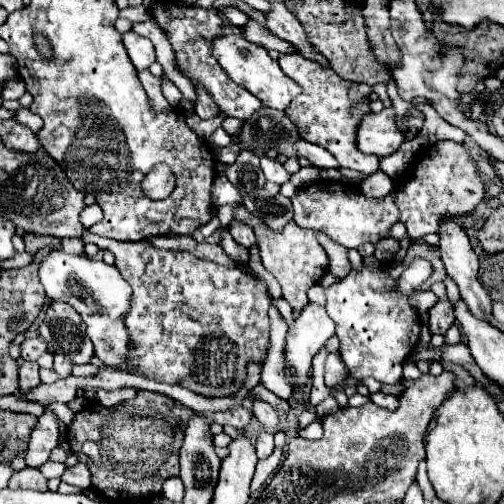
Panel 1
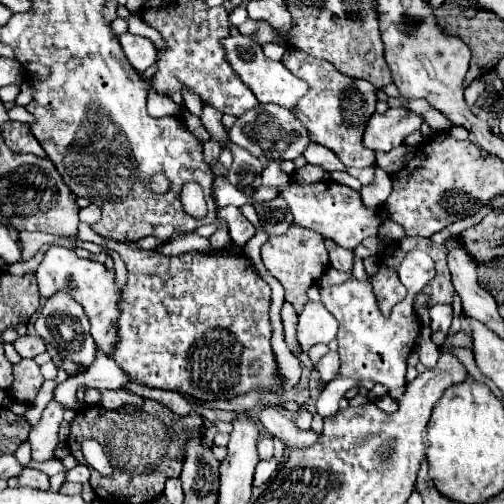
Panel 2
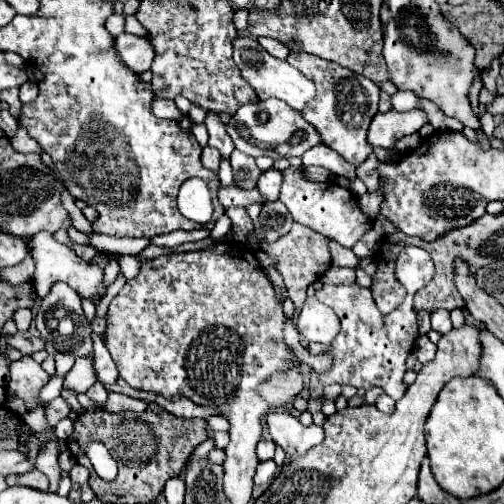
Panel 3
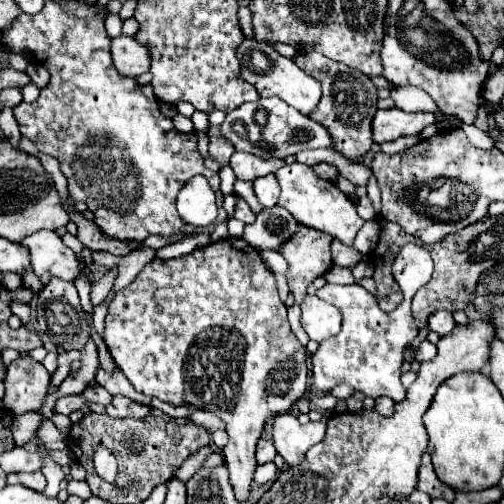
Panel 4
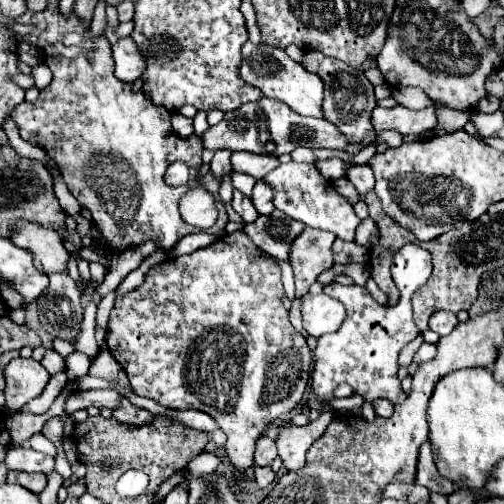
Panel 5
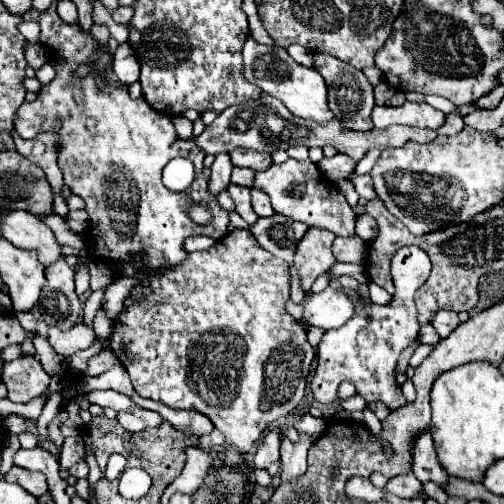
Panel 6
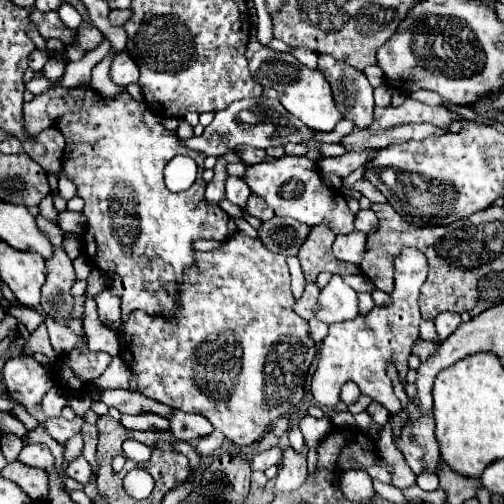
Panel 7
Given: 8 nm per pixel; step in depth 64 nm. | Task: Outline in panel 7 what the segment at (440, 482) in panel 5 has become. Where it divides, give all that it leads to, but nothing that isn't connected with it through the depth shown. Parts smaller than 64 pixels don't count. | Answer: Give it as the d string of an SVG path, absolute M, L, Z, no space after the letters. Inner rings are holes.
M412 416L412 420L404 424L404 432L400 440L396 440L396 448L404 454L414 474L422 474L422 472L438 474L438 466L442 458L434 438L432 416Z

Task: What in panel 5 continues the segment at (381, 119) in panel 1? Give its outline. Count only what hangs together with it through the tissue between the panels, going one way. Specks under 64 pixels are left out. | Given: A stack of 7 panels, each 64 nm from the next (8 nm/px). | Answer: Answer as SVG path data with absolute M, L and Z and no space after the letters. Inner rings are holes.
M376 106L372 112L372 124L376 134L384 130L394 130L400 134L424 134L436 128L434 108L424 110L408 110L404 106L380 108Z

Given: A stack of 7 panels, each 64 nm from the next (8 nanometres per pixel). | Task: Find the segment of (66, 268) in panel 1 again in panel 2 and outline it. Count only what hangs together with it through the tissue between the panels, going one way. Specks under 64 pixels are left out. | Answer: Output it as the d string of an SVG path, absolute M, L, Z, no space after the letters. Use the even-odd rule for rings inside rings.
M50 246L42 264L36 270L36 280L40 286L40 294L44 298L50 298L60 290L68 292L84 308L84 312L90 320L90 334L92 334L96 346L106 356L112 356L112 350L116 346L116 336L118 336L118 328L116 328L116 322L120 318L118 304L122 298L122 288L116 286L114 270L108 270L102 262L82 260L72 250L66 250L62 246Z

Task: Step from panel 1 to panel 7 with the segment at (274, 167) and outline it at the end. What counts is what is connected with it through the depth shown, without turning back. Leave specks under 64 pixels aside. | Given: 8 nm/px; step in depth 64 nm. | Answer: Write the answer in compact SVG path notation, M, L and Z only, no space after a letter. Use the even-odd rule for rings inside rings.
M250 194L248 212L252 212L252 216L256 216L256 218L260 218L260 220L270 220L270 218L274 216L272 208L264 202L264 198L260 200L260 196L256 196L256 194Z

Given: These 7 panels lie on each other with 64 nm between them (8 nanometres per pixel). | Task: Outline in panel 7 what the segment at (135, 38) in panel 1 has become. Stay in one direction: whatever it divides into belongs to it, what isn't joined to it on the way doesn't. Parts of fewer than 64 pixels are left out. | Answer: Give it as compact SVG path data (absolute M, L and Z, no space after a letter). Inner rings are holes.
M122 50L120 54L116 54L116 58L112 60L110 76L122 88L126 88L128 84L138 82L138 76L140 76L138 74L138 66L136 66L136 62L132 60L132 56L126 50Z

